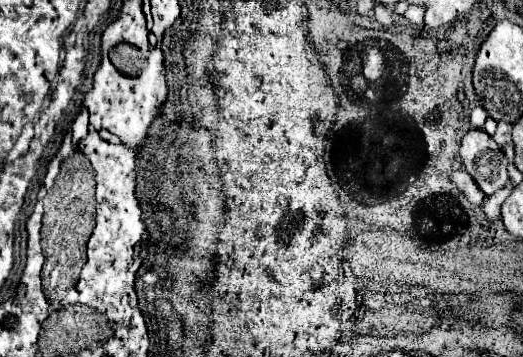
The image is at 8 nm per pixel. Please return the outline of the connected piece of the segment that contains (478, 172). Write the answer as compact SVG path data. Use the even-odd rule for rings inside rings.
M469 129L461 139L461 161L485 195L493 195L507 181L507 157L483 129Z

